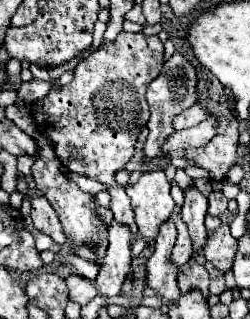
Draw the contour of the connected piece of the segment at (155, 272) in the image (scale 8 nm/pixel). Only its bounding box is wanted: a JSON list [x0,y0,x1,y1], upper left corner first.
[146,220,180,302]

